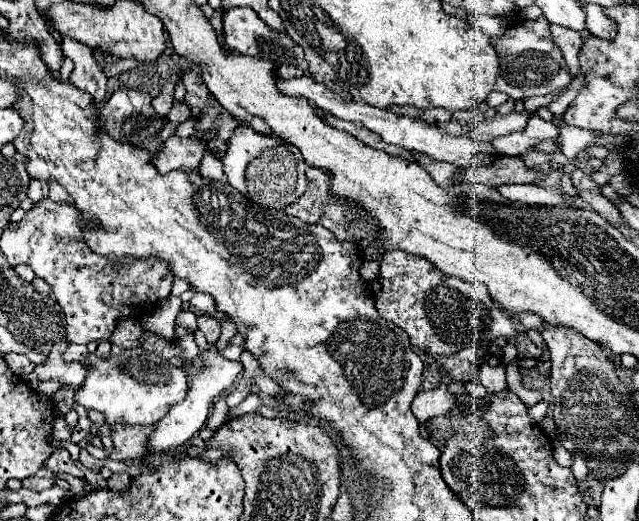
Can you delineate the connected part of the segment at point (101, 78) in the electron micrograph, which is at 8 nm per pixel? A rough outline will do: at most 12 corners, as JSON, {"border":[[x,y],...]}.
{"border":[[60,42],[74,62],[68,82],[92,96],[94,106],[106,100],[106,76],[94,64],[94,52]]}

